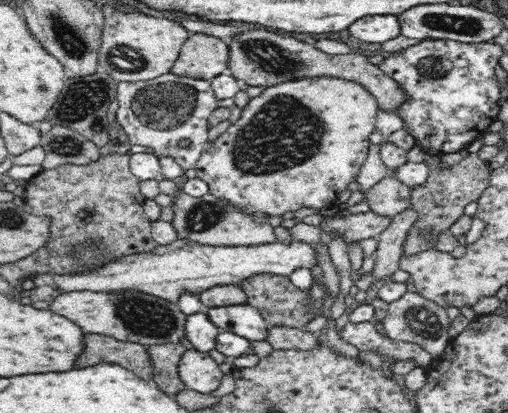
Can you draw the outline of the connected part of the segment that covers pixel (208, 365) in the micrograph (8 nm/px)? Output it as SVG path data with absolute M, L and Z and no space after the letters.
M193 349L185 350L179 358L178 374L186 388L205 394L217 389L223 377L217 361Z

